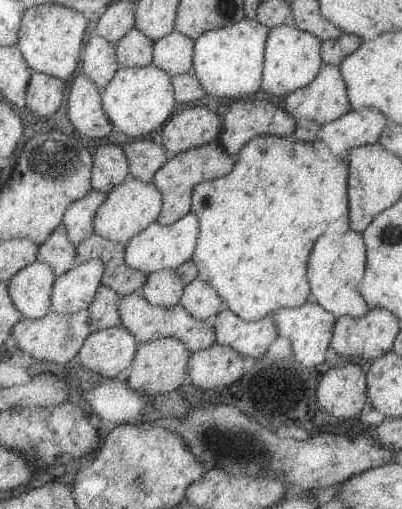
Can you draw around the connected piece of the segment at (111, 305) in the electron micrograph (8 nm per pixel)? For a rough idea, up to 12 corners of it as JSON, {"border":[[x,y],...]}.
{"border":[[104,284],[90,306],[92,334],[122,327],[122,296]]}

